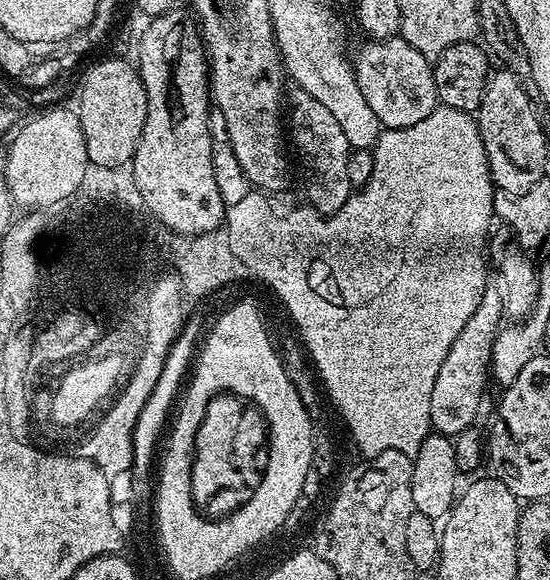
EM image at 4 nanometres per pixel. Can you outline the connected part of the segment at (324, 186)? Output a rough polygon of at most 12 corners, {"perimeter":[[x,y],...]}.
{"perimeter":[[285,95],[287,137],[308,206],[328,217],[353,194],[353,148],[315,97]]}

